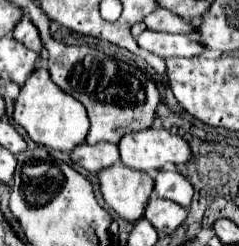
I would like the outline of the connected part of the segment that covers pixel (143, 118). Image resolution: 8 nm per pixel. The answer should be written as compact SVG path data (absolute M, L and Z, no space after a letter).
M41 31L49 53L49 73L57 87L81 101L89 113L91 129L87 143L95 145L99 141L119 143L125 133L145 131L153 125L157 105L161 103L161 93L153 79L149 79L141 69L131 67L123 61L107 57L105 53L83 47L71 47L55 41L49 31Z

